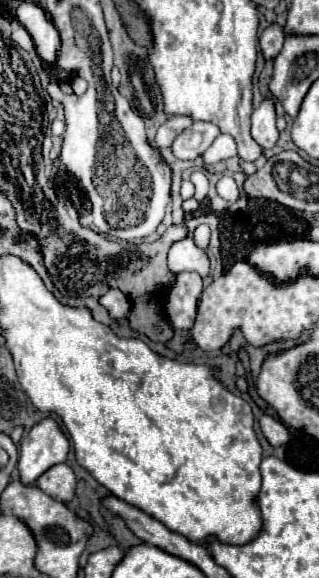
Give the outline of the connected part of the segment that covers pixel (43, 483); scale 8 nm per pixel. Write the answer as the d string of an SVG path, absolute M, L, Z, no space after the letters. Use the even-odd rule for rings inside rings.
M54 464L38 478L38 488L58 502L72 500L76 488L76 476L68 464Z

